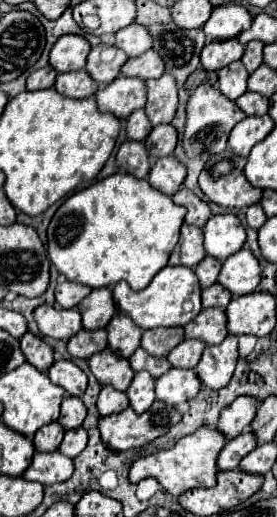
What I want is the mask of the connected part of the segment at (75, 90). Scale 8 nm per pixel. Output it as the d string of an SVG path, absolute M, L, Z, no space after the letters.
M80 69L80 71L70 71L70 73L58 75L54 87L56 87L58 93L62 93L66 97L86 99L86 97L96 93L98 83L84 69Z

